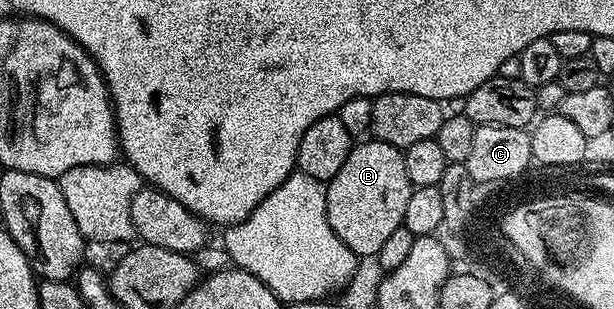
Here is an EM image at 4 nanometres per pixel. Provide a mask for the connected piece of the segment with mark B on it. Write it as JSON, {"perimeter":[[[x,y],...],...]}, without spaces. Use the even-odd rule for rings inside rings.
{"perimeter":[[[373,138],[363,139],[351,147],[348,158],[344,158],[344,166],[336,170],[336,174],[326,184],[326,209],[328,210],[328,222],[332,230],[352,250],[359,258],[377,257],[380,246],[384,246],[384,241],[402,227],[404,209],[408,207],[408,198],[412,191],[412,185],[408,178],[408,170],[404,170],[404,158],[402,152],[393,148],[388,142]]]}

